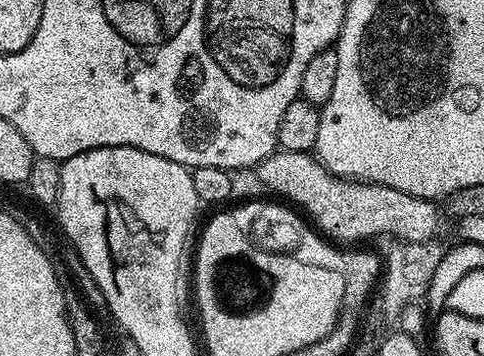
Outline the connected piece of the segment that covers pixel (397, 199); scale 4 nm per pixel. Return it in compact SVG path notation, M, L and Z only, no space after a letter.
M277 149L270 157L256 164L254 174L260 178L260 183L266 190L273 191L273 196L295 205L329 240L341 239L339 242L344 245L356 245L359 244L356 243L359 239L372 239L375 235L393 235L394 238L405 239L408 243L428 243L440 231L442 211L433 200L419 199L410 192L399 191L387 183L362 183L348 177L332 175L327 167L320 164L315 154L307 151Z

